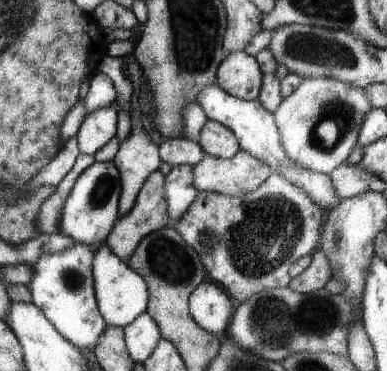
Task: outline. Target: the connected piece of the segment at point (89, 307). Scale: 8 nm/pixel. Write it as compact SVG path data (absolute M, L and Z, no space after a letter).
M78 243L63 253L44 255L33 268L30 288L32 303L38 306L55 329L79 349L95 349L108 325L98 306L94 290L94 254L89 246Z

